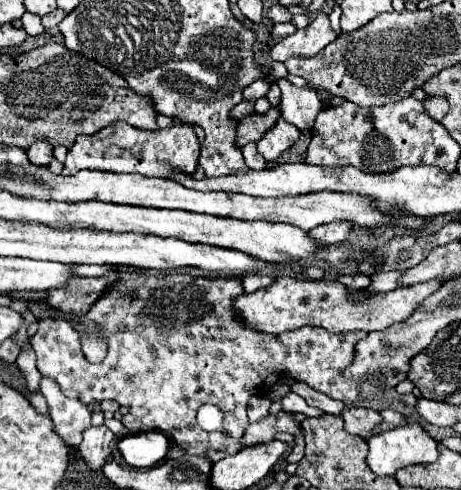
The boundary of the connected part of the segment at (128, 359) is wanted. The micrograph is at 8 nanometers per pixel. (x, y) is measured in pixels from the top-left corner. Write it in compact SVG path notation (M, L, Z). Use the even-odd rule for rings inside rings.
M123 271L119 281L109 287L105 297L95 303L87 315L67 315L69 319L79 319L87 325L101 325L109 343L109 355L97 365L87 363L81 351L79 335L71 331L71 323L65 319L43 319L39 321L39 331L31 337L31 347L37 355L37 369L43 377L55 379L63 395L69 399L79 399L85 405L115 399L119 405L129 407L129 413L123 417L123 425L131 433L161 431L169 435L171 441L187 455L209 457L213 463L227 455L235 455L241 449L239 439L243 437L243 427L249 423L247 401L255 393L265 395L277 383L279 373L289 373L293 379L305 381L315 391L321 391L347 405L383 393L383 387L375 387L375 383L351 383L351 379L343 379L341 375L341 371L351 365L355 343L367 335L365 331L331 335L317 327L303 327L297 331L285 331L281 335L259 335L257 331L247 331L247 327L235 319L235 313L231 313L231 299L241 293L243 287L237 279L205 279L189 275L145 277ZM205 403L211 403L223 411L225 419L221 431L209 433L199 429L195 415Z

